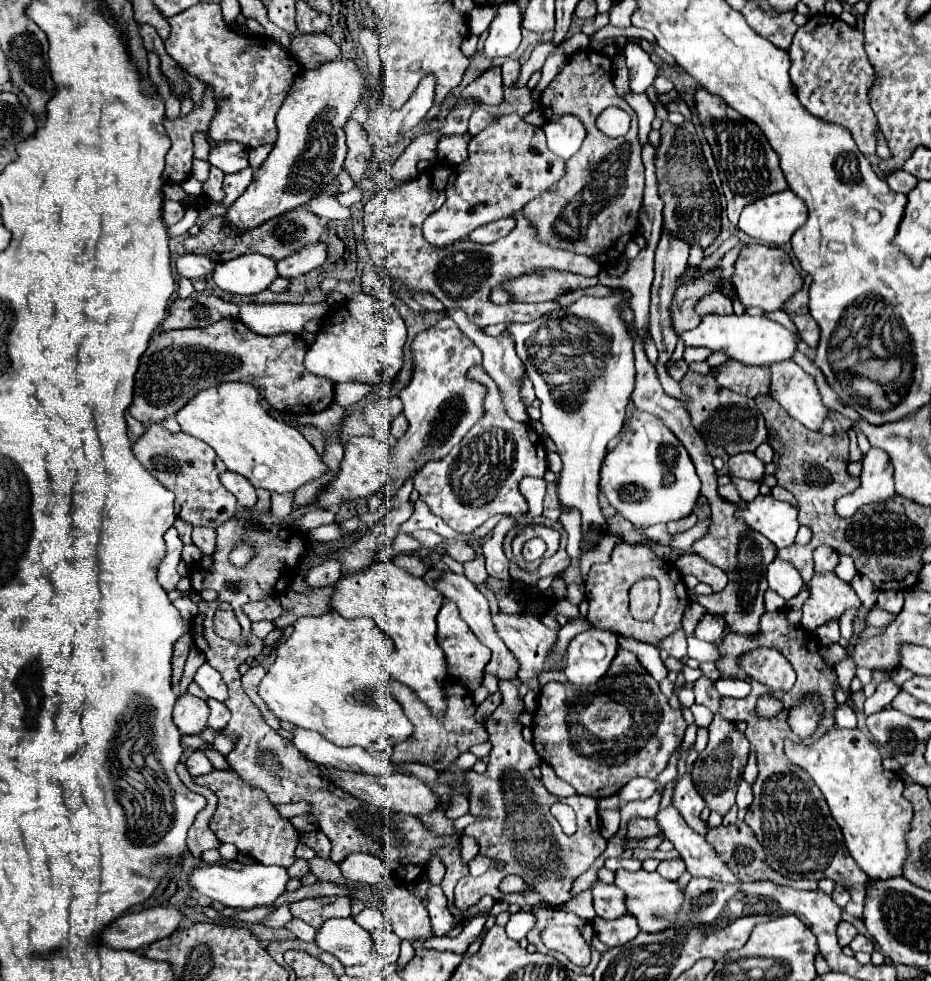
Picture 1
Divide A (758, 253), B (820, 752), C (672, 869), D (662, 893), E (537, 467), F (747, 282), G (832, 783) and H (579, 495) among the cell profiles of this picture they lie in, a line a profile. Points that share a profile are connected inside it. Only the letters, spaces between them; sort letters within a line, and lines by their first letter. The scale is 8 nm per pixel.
A F
B G
C
D
E
H

